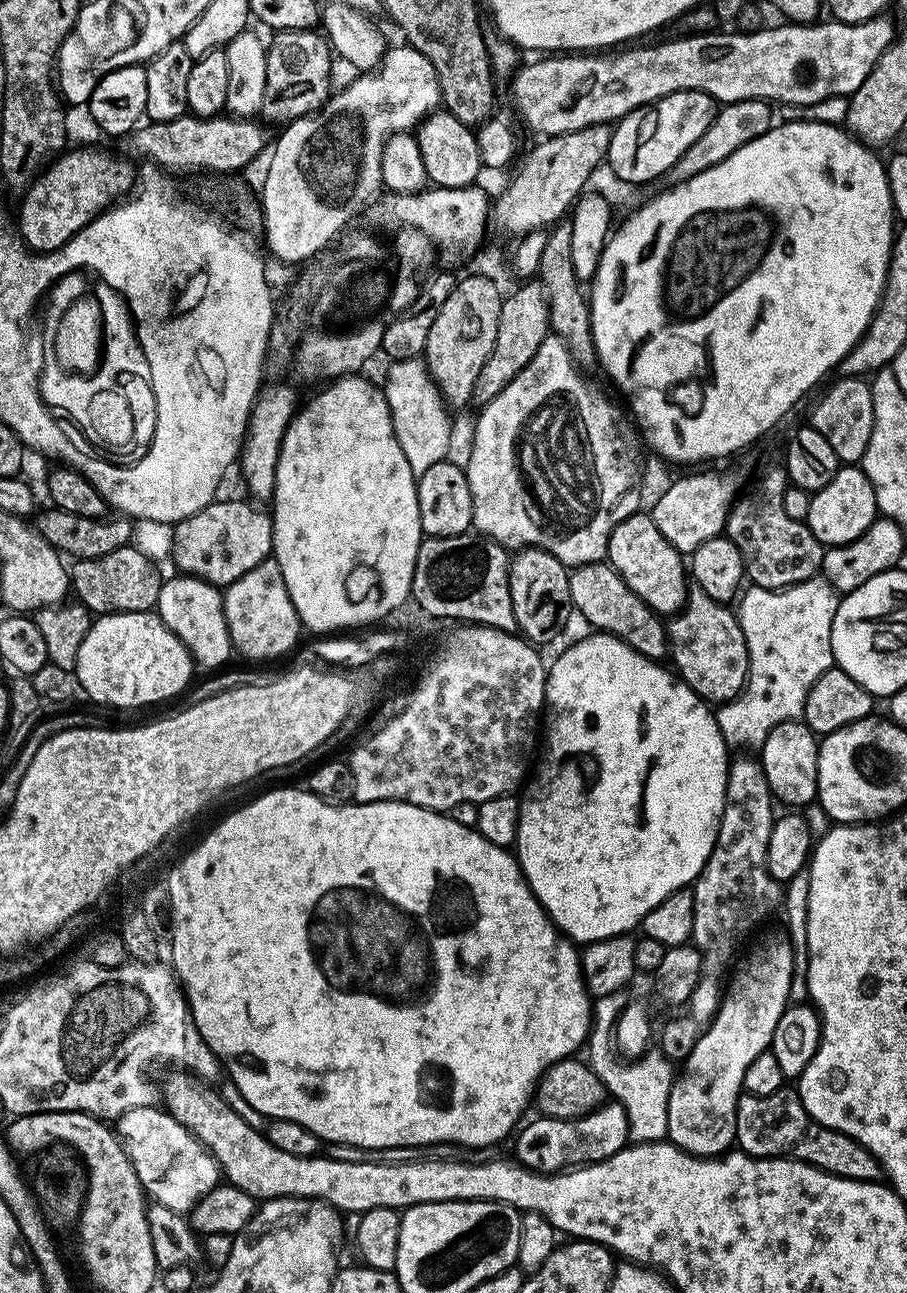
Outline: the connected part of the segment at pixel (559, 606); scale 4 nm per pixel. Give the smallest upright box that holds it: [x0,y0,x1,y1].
[508,548,574,646]

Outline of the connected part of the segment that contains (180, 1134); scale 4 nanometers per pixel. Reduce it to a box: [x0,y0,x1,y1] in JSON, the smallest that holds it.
[114,1107,222,1214]

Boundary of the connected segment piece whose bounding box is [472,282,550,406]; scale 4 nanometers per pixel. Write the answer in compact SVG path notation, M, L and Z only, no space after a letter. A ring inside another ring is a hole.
M524 282L521 288L516 288L512 293L505 295L500 302L500 317L498 318L498 338L494 338L494 350L490 350L490 358L486 358L486 366L482 366L482 371L478 373L478 380L474 382L472 391L472 404L483 406L489 404L511 380L524 369L538 352L538 346L550 335L550 325L548 322L548 302L544 298L544 287L539 282Z

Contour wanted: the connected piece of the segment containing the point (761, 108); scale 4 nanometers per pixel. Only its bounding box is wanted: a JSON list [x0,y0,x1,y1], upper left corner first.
[666,100,774,184]

